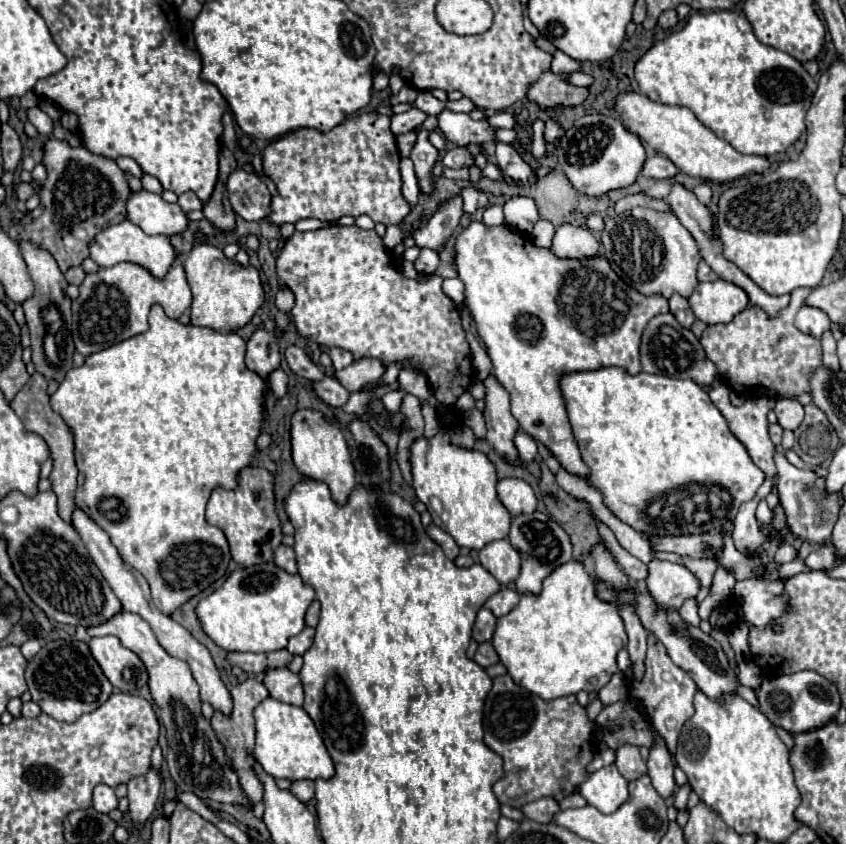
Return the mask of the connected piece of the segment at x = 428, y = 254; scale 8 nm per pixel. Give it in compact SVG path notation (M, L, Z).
M422 250L422 254L418 256L418 260L414 262L414 266L416 266L416 270L420 272L420 274L432 274L436 268L438 268L438 264L440 264L440 258L438 258L438 254L434 252L434 250Z

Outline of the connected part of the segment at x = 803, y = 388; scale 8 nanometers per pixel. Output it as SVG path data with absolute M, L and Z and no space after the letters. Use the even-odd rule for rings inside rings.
M798 288L792 292L792 300L786 308L782 308L776 316L768 316L762 308L748 306L742 310L732 322L728 324L714 324L708 326L700 338L700 344L706 356L716 364L720 380L730 386L742 398L760 398L760 396L774 396L774 398L798 398L804 392L810 392L810 378L812 372L822 366L822 352L820 352L820 338L808 336L794 326L794 316L804 306L810 290Z

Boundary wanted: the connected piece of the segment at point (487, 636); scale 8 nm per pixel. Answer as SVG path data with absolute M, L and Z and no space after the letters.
M480 608L478 616L476 616L472 638L476 642L490 642L492 640L492 634L496 630L496 622L498 622L496 616L488 608Z

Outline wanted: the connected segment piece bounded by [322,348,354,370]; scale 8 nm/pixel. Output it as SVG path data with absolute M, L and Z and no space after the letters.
M322 348L322 350L326 350L326 352L330 354L336 370L342 370L342 368L346 368L348 364L354 362L354 358L352 358L352 354L350 354L348 350L342 350L342 348Z

